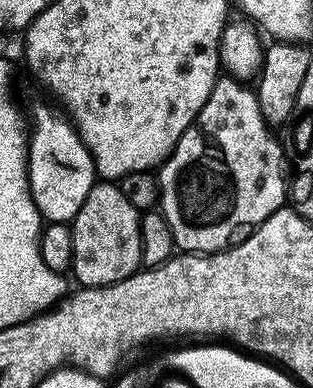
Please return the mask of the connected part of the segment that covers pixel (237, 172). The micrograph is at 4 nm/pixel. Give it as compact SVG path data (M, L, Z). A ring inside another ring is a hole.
M218 79L203 110L199 110L193 124L187 126L179 138L173 153L160 165L159 210L167 218L171 234L175 234L177 248L182 253L208 254L228 249L240 228L261 224L286 203L287 176L285 180L281 173L281 148L269 133L272 131L259 110L256 91L245 88L248 87L232 79Z

